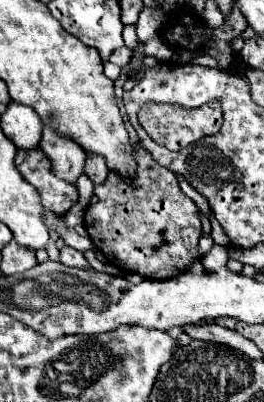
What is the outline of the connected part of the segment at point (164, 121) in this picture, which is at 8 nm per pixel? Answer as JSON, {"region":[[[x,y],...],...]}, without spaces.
{"region":[[[214,101],[198,109],[174,109],[170,105],[146,105],[146,109],[142,109],[140,113],[140,123],[146,129],[146,133],[150,133],[160,145],[166,145],[168,149],[176,151],[198,141],[200,137],[218,133],[222,125],[222,111],[218,109],[218,103]]]}

